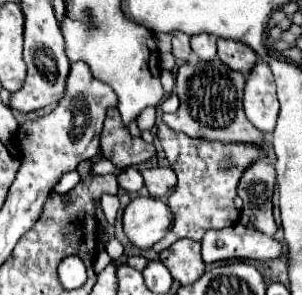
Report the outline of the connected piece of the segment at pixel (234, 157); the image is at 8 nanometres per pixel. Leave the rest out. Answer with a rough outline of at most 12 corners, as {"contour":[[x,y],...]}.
{"contour":[[158,125],[178,185],[152,249],[234,225],[238,181],[264,147]]}

